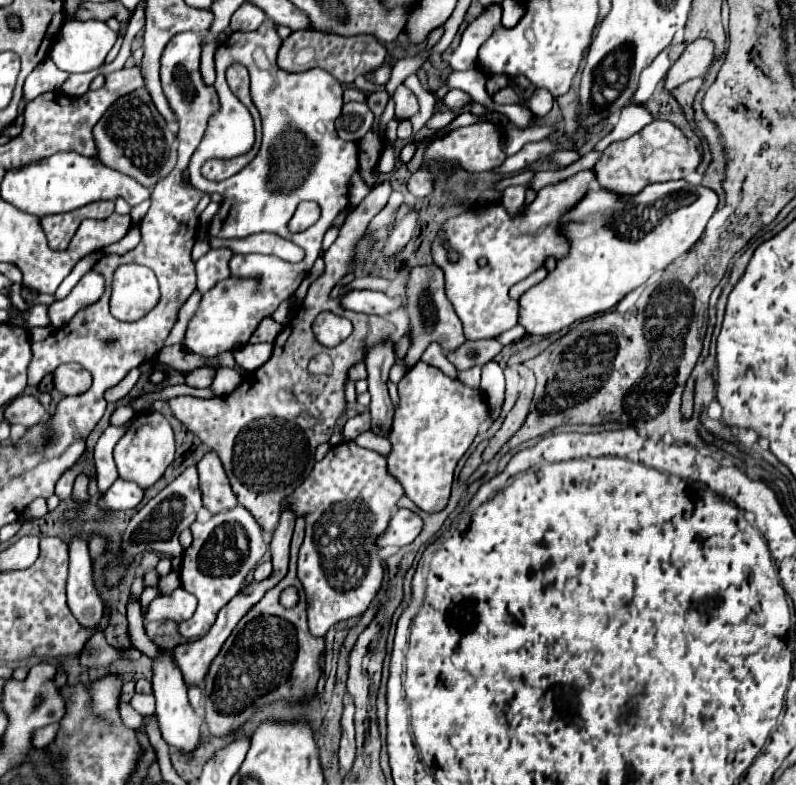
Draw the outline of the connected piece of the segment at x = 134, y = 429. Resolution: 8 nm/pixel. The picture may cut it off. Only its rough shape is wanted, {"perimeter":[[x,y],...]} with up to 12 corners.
{"perimeter":[[136,413],[114,447],[120,479],[152,487],[174,461],[174,431]]}

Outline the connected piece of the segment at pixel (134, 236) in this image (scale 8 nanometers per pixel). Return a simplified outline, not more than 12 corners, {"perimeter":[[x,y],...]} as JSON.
{"perimeter":[[134,223],[124,238],[104,247],[102,253],[123,255],[142,239]]}

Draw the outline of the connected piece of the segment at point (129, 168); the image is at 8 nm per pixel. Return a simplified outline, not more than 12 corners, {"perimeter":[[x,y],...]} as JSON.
{"perimeter":[[146,89],[94,125],[98,159],[158,183],[174,135]]}

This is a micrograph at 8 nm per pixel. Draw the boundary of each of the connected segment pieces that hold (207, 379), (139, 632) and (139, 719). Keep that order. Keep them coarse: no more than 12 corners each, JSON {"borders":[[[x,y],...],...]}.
{"borders":[[[198,367],[186,373],[186,385],[208,387],[216,371]],[[128,601],[132,647],[158,659],[162,651],[140,629],[140,603]],[[120,702],[118,711],[127,727],[137,730],[143,716],[129,703]]]}

